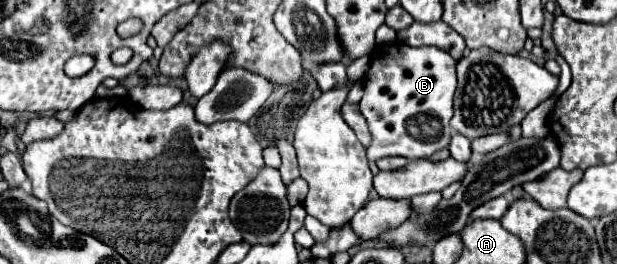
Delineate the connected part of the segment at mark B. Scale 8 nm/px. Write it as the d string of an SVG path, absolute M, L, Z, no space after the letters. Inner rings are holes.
M395 42L389 46L393 46L393 54L384 51L376 53L372 58L365 78L365 94L359 102L361 114L365 116L369 130L373 134L373 142L367 148L367 160L377 162L383 156L405 156L409 160L429 158L435 150L445 148L451 138L449 120L454 114L457 62L451 58L451 54L435 46L413 48L403 42ZM417 114L435 116L441 122L441 126L445 126L445 132L427 142L409 136L405 122Z

